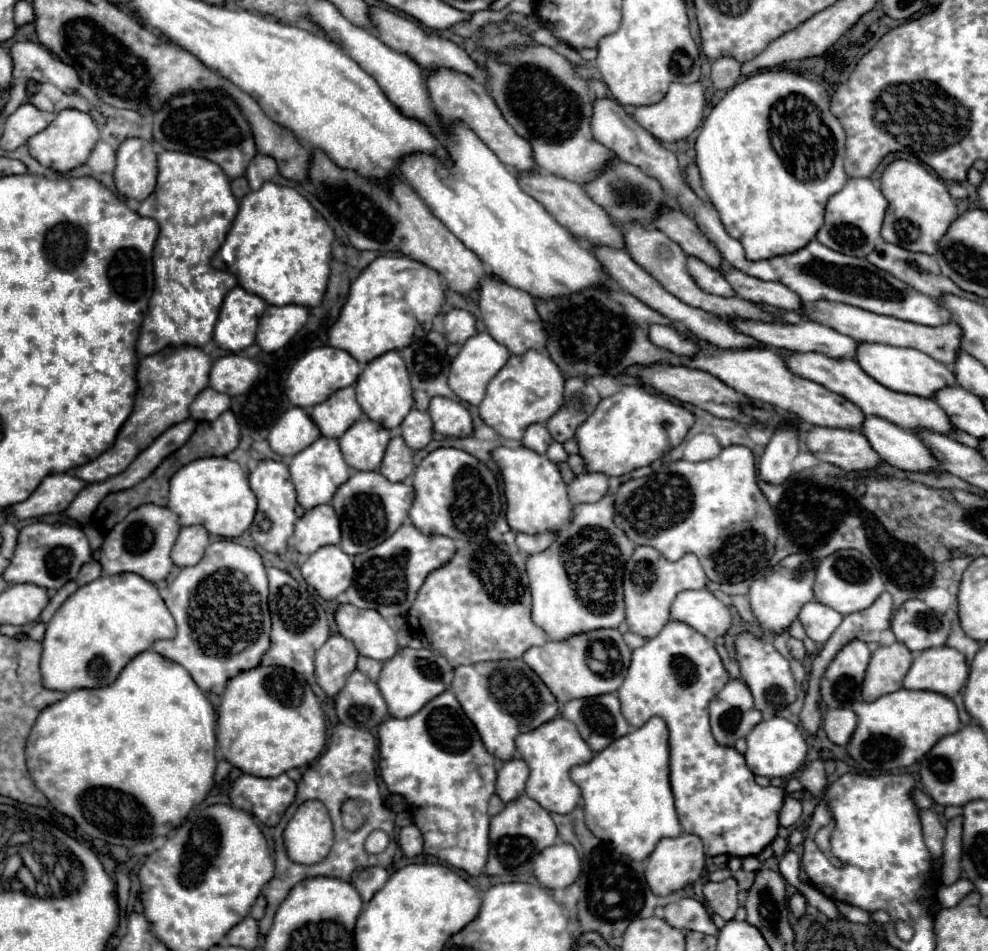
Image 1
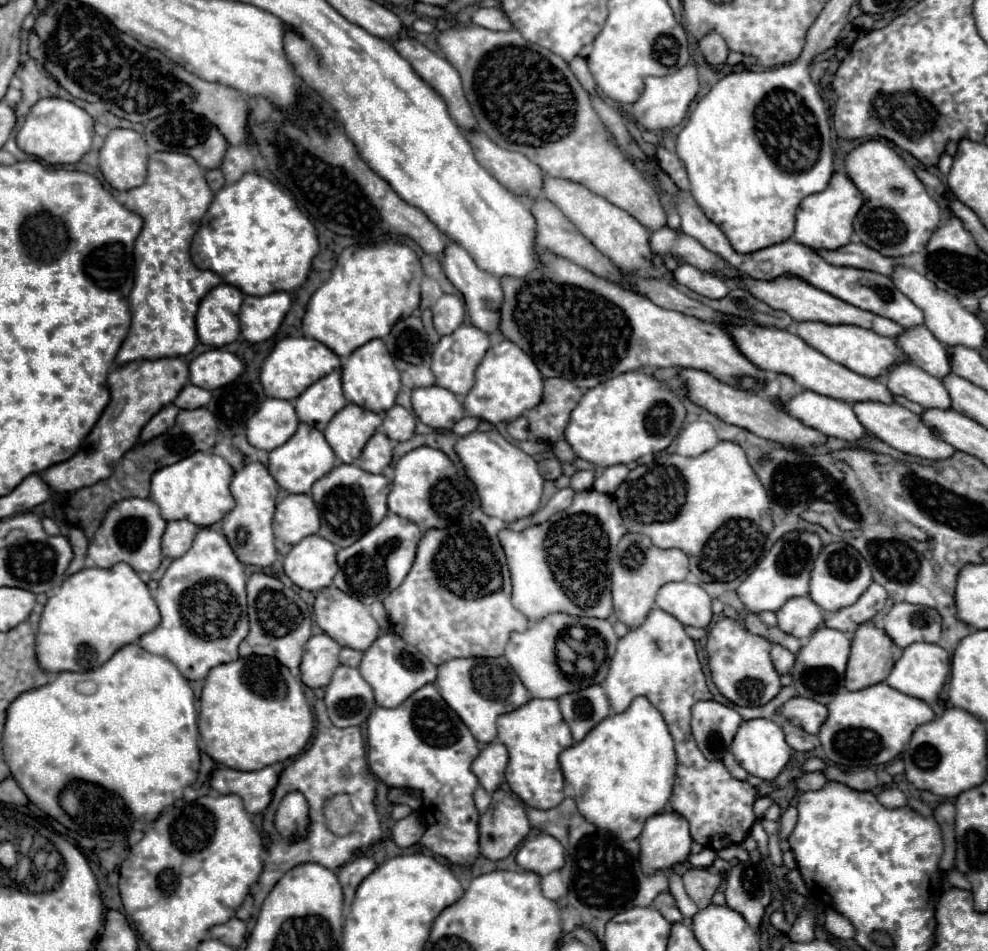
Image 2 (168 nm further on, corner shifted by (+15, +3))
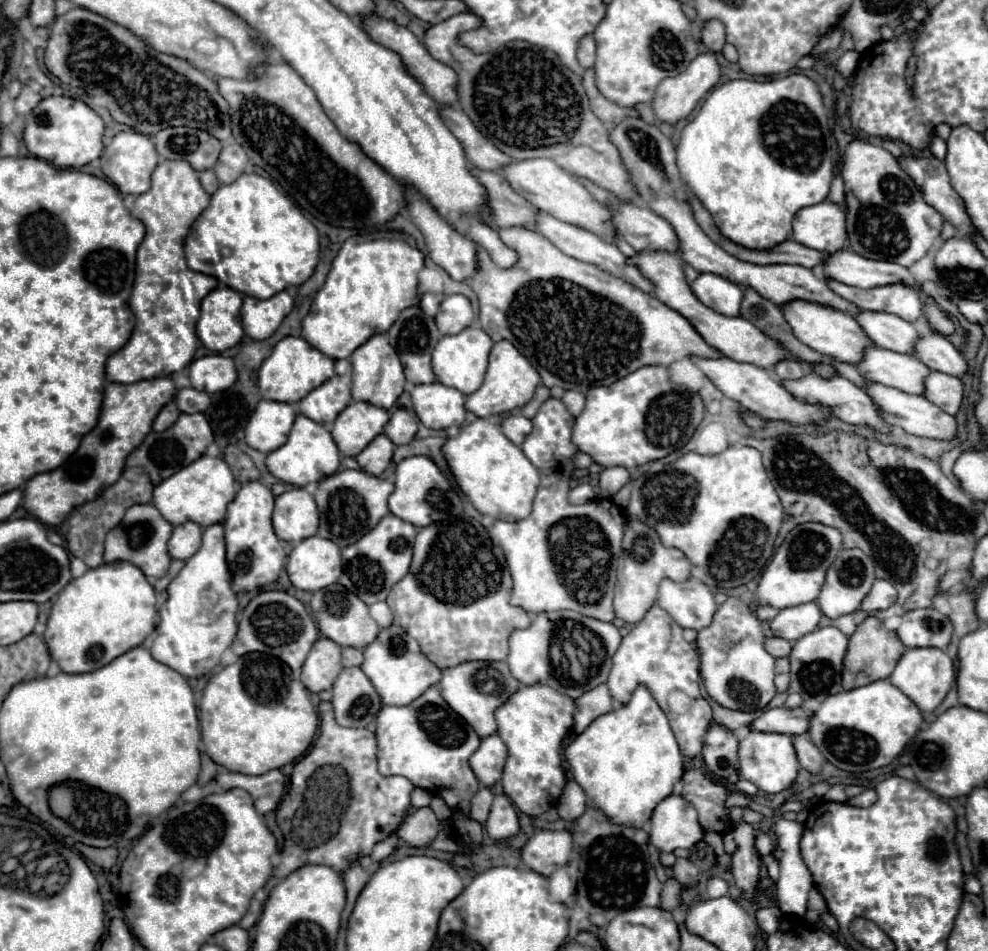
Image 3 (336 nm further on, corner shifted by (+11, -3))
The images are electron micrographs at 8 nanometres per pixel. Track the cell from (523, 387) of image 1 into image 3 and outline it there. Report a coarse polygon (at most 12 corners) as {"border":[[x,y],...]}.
{"border":[[509,340],[491,348],[465,408],[481,418],[523,408],[541,378]]}

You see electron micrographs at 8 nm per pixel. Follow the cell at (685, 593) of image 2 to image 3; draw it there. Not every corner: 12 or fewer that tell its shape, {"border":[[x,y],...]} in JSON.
{"border":[[693,578],[659,584],[657,604],[681,628],[709,626],[709,586]]}

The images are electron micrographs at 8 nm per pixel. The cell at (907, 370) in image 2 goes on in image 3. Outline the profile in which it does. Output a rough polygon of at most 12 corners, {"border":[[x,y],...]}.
{"border":[[875,344],[855,368],[865,378],[921,394],[929,368]]}

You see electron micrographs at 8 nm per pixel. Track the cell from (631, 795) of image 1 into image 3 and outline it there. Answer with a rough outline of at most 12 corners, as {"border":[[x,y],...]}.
{"border":[[643,684],[565,748],[613,822],[645,824],[683,774]]}

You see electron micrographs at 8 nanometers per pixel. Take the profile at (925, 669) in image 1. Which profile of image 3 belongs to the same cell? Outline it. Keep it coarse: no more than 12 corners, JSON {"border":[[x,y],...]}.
{"border":[[909,648],[889,680],[921,712],[955,682],[943,650]]}

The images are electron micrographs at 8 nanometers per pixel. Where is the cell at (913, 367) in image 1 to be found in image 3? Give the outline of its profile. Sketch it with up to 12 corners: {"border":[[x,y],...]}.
{"border":[[809,300],[781,314],[803,344],[857,362],[869,342],[851,314]]}

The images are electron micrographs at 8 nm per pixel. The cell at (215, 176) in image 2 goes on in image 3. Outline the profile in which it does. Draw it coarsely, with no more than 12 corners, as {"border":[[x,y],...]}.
{"border":[[211,170],[199,172],[201,186],[207,194],[219,188]]}

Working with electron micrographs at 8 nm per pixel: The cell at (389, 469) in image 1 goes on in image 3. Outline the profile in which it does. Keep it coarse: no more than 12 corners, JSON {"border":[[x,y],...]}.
{"border":[[379,434],[355,458],[379,476],[393,456],[393,442]]}

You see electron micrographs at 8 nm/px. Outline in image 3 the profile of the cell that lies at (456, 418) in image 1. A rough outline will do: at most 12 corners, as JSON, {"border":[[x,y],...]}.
{"border":[[417,384],[411,402],[427,428],[463,426],[465,394]]}

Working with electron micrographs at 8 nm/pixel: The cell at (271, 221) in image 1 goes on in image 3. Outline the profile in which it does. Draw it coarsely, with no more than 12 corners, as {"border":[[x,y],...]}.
{"border":[[271,180],[219,186],[191,270],[245,296],[301,286],[319,232]]}

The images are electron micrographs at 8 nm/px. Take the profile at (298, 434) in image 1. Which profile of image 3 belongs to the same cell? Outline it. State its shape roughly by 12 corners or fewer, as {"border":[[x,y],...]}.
{"border":[[261,400],[245,442],[263,454],[285,442],[295,410]]}

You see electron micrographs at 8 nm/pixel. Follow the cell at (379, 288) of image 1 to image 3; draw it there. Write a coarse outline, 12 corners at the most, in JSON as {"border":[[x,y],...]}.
{"border":[[347,240],[303,338],[349,358],[417,296],[423,254]]}

